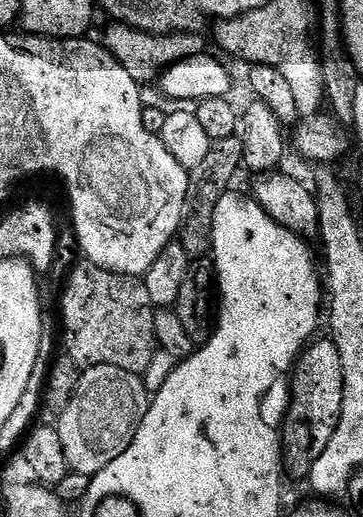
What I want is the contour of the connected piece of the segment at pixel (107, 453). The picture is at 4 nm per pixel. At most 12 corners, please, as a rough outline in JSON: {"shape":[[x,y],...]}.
{"shape":[[93,366],[57,420],[68,469],[93,477],[145,418],[142,375]]}

